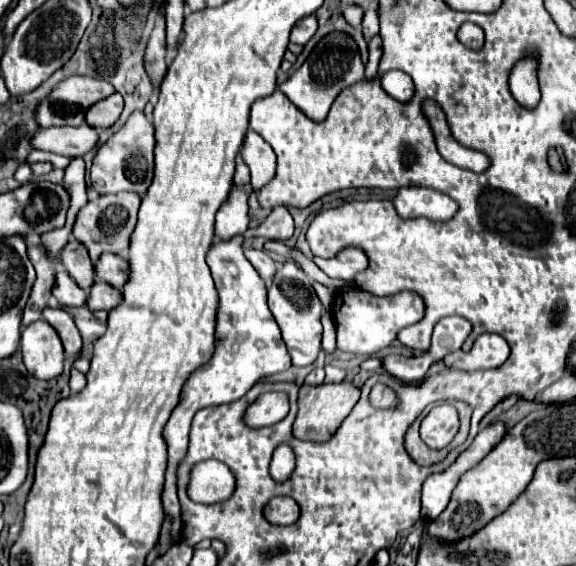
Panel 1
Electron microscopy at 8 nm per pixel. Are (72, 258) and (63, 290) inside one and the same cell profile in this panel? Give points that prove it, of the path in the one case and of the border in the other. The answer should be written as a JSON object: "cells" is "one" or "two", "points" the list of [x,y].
{"cells":"two","points":[[59,264],[64,265],[67,273],[74,278],[78,286],[81,286],[82,290],[89,293]]}

